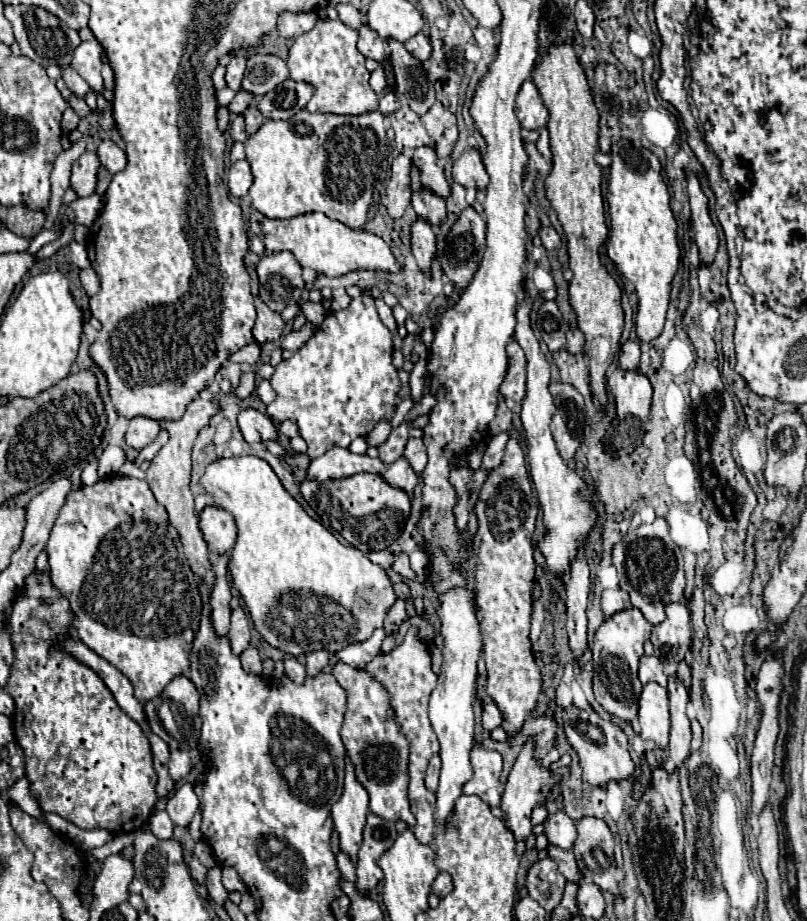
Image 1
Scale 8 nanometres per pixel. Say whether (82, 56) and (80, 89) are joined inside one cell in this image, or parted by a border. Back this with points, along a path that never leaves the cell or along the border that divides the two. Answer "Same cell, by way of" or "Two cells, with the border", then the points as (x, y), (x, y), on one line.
Two cells, with the border (71, 64), (73, 69), (87, 81), (90, 89)

